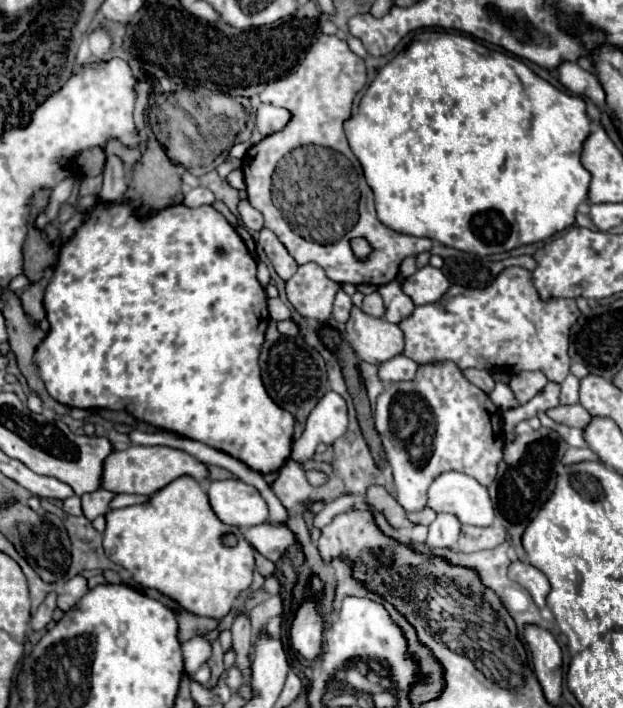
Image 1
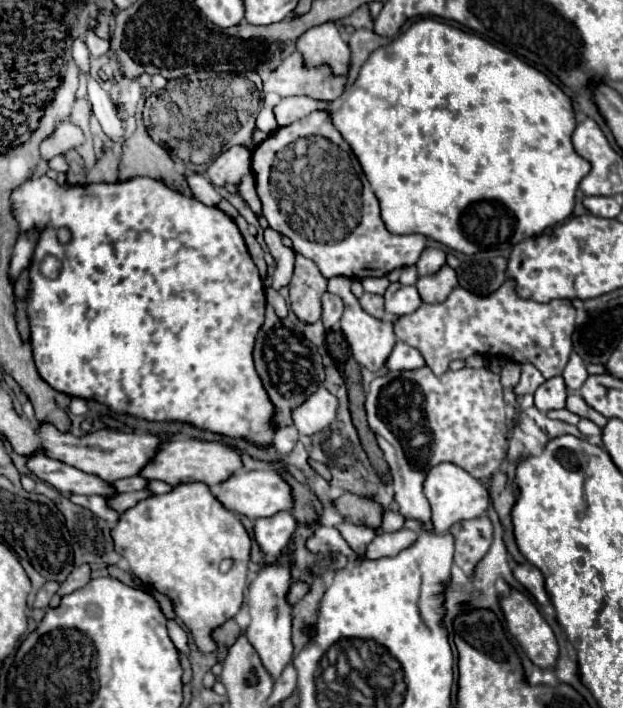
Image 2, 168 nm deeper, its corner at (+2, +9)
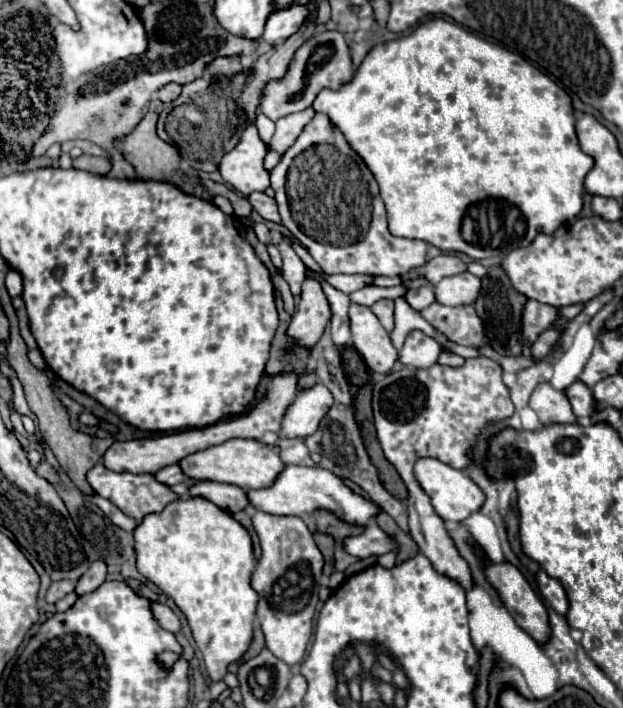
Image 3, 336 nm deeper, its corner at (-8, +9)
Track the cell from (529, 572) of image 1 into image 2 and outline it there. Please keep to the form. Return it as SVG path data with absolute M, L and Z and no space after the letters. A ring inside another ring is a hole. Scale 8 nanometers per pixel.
M525 562L525 564L515 566L513 574L521 582L521 586L527 588L527 592L531 592L531 596L537 600L537 604L541 604L541 606L549 604L549 594L545 590L545 580L543 580L543 574L539 572L539 568Z

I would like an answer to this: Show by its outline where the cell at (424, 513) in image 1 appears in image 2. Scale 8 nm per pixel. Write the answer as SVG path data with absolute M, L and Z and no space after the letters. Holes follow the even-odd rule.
M391 504L389 510L383 512L383 522L381 526L375 530L375 534L383 534L383 532L397 532L403 528L403 516L397 512L397 506Z

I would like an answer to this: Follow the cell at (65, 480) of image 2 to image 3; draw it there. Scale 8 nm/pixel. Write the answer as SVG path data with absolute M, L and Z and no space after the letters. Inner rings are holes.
M95 464L95 468L91 468L91 472L87 472L87 482L95 490L95 494L113 502L117 508L121 508L121 512L135 518L137 522L141 522L143 516L147 516L151 512L161 512L169 502L173 502L177 498L165 484L159 484L153 478L153 474L129 474L129 472L119 474L119 472L107 470L103 464Z

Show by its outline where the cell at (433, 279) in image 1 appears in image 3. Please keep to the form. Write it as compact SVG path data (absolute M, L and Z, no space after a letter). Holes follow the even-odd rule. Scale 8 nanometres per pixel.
M461 272L449 278L443 278L435 286L435 298L437 302L445 306L461 306L461 304L473 304L481 288L481 280L469 272Z

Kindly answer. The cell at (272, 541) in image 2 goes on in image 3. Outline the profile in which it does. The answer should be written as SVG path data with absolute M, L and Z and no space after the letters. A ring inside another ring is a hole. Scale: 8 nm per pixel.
M253 512L253 526L261 540L263 556L251 576L251 584L259 594L257 620L265 634L265 646L285 664L295 666L303 660L311 638L311 624L319 600L319 578L323 556L313 542L313 534L299 516L273 516Z

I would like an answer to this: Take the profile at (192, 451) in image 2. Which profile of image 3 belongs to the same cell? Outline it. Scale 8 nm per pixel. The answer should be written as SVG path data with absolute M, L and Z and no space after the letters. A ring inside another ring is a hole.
M227 440L227 442L215 444L211 448L205 448L203 452L195 452L195 454L179 460L183 474L191 480L227 482L227 484L235 484L243 490L249 490L249 488L271 486L275 482L277 474L283 470L283 462L281 462L279 454L271 452L265 444L261 444L257 440ZM227 442L231 442L231 444L227 444Z

